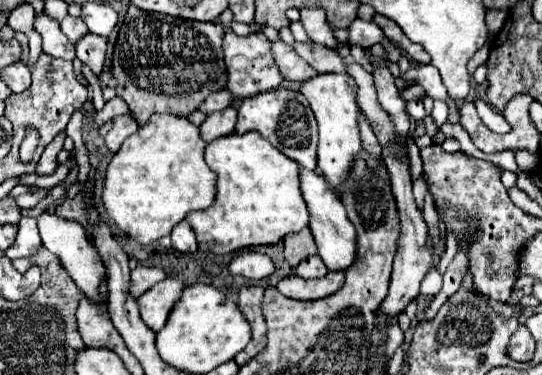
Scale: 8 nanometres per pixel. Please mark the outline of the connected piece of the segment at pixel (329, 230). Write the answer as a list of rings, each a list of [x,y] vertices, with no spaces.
[[[300,168],[300,188],[310,210],[310,230],[314,234],[320,258],[328,270],[346,270],[356,260],[356,230],[346,218],[342,202],[336,198],[336,194],[332,194],[332,190],[328,190],[328,184],[320,174],[306,168]]]

